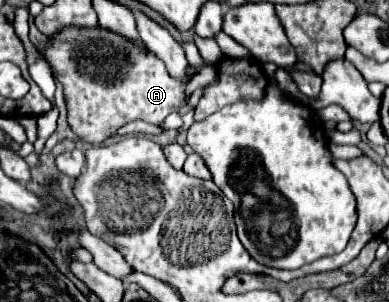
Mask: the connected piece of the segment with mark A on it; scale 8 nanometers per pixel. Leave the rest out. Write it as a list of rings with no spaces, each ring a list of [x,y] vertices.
[[[99,25],[97,29],[61,29],[61,33],[49,37],[45,55],[53,73],[61,75],[71,131],[91,145],[101,145],[109,137],[115,137],[119,127],[135,119],[163,123],[185,101],[187,75],[195,75],[195,71],[209,65],[207,61],[199,67],[189,65],[183,79],[169,77],[165,63],[153,51],[135,41],[125,41],[119,33],[109,33],[109,29],[101,29]]]

